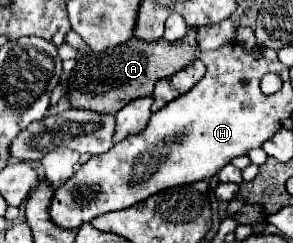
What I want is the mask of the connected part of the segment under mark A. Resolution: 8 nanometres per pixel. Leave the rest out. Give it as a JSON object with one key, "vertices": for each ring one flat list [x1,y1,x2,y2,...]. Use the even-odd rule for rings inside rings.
{"vertices":[[190,29,186,37,176,43,164,39,148,43,132,37,126,43,106,49,102,53,88,53,86,57,78,59,68,79,72,107,92,109,96,113,118,113,132,99,152,95,156,81,182,71,196,59,196,53,198,43,194,29]]}

